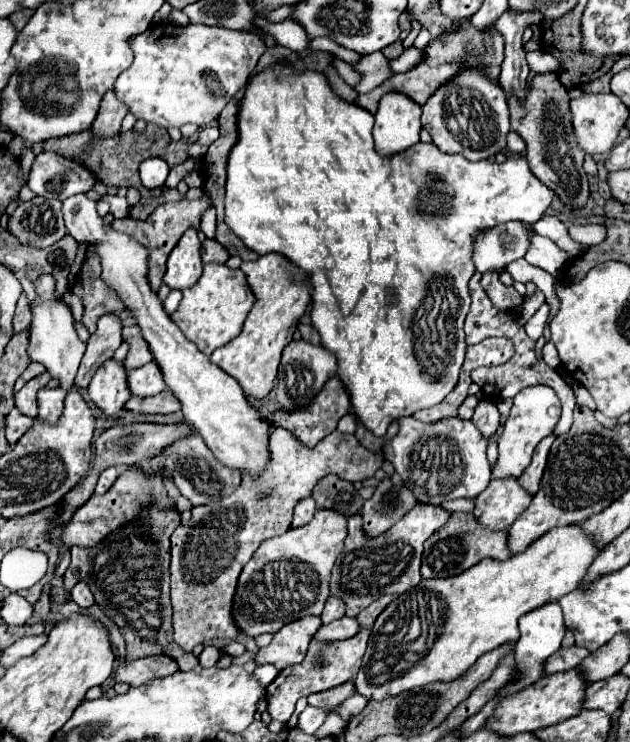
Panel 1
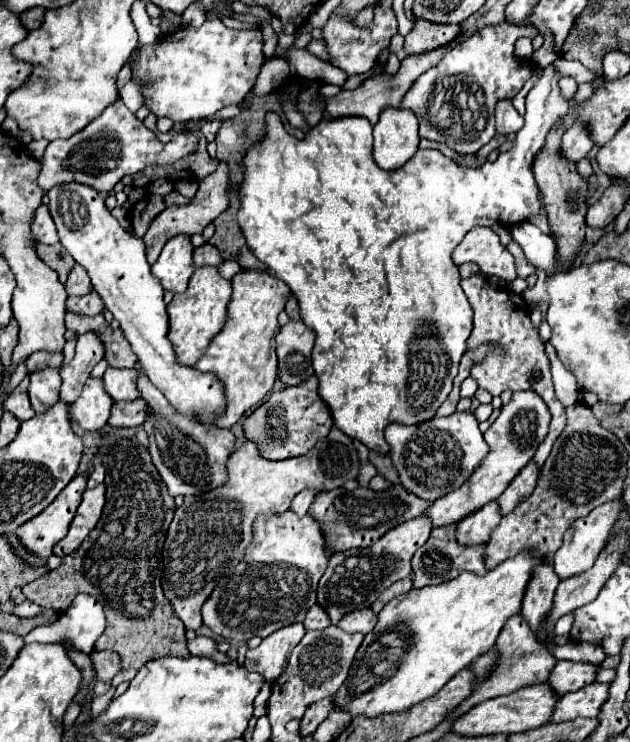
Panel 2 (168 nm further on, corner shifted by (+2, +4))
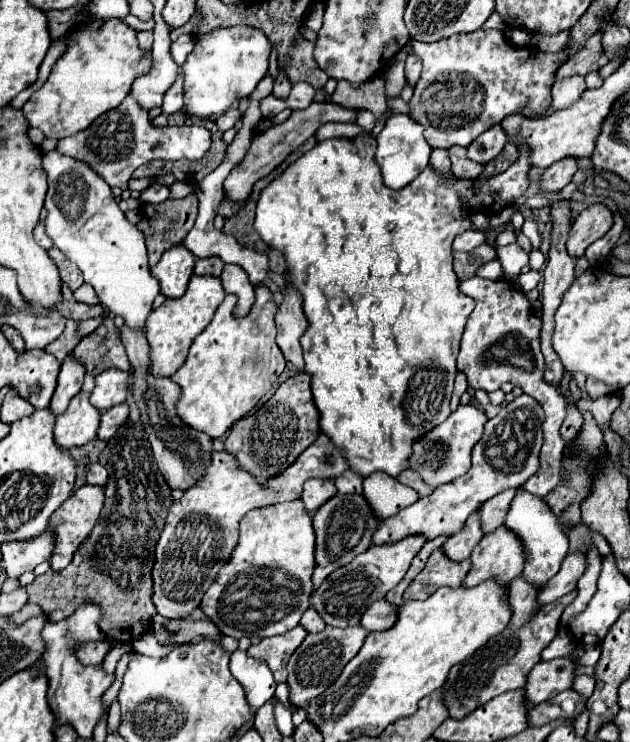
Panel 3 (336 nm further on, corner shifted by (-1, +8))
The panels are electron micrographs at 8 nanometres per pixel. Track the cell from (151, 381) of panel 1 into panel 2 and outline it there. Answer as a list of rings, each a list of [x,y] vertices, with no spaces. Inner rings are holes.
[[[108,368],[106,370],[106,374],[104,374],[104,388],[112,396],[114,402],[140,398],[140,392],[136,390],[136,374],[140,374],[138,368],[132,368],[132,370]]]

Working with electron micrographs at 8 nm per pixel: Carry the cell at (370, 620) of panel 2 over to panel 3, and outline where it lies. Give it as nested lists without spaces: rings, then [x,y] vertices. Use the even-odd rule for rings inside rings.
[[[379,600],[373,602],[367,612],[361,618],[361,626],[367,632],[377,632],[377,630],[389,630],[391,626],[395,626],[397,622],[397,614],[399,614],[399,606],[387,602],[387,600]]]

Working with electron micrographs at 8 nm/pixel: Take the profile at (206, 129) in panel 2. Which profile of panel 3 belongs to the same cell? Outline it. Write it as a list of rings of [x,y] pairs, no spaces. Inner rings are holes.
[[[229,108],[225,114],[221,114],[215,122],[217,122],[217,126],[225,132],[225,130],[229,130],[229,128],[233,128],[235,126],[235,122],[241,118],[243,114],[241,114],[241,110],[239,108]]]

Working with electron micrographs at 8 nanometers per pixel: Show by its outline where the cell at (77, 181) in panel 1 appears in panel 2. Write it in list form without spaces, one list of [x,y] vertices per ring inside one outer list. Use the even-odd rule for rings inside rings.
[[[118,100],[76,136],[50,142],[42,156],[42,168],[36,182],[44,192],[68,182],[86,184],[98,192],[110,192],[122,176],[140,172],[148,164],[172,164],[192,150],[196,150],[196,138],[190,132],[178,132],[172,140],[162,142],[134,116],[134,112],[126,108],[122,100]]]

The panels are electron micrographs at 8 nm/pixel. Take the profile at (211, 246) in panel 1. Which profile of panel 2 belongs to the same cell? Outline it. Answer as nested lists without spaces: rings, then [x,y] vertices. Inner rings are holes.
[[[204,244],[204,246],[198,246],[194,250],[194,264],[196,266],[204,266],[204,264],[210,264],[210,266],[220,266],[224,262],[224,258],[220,256],[218,248],[212,246],[212,244]]]

